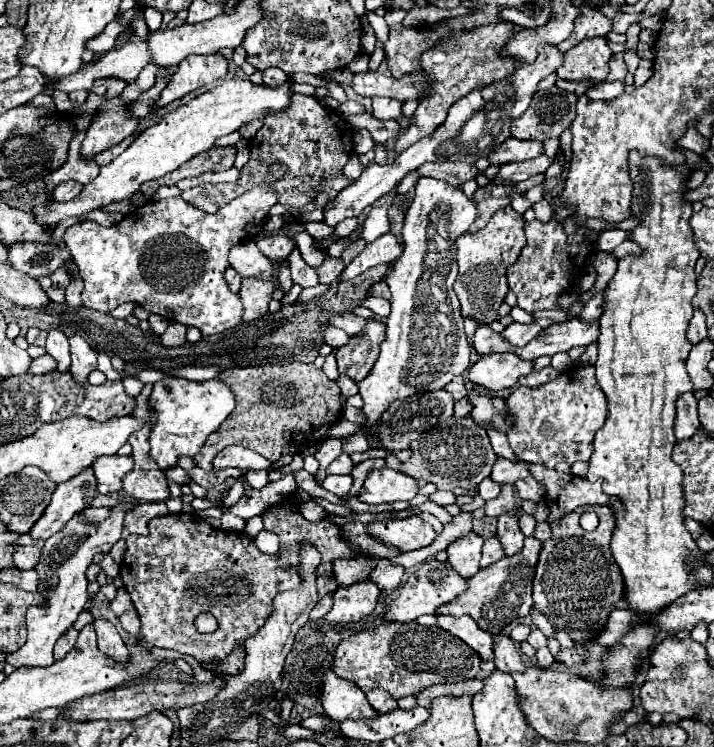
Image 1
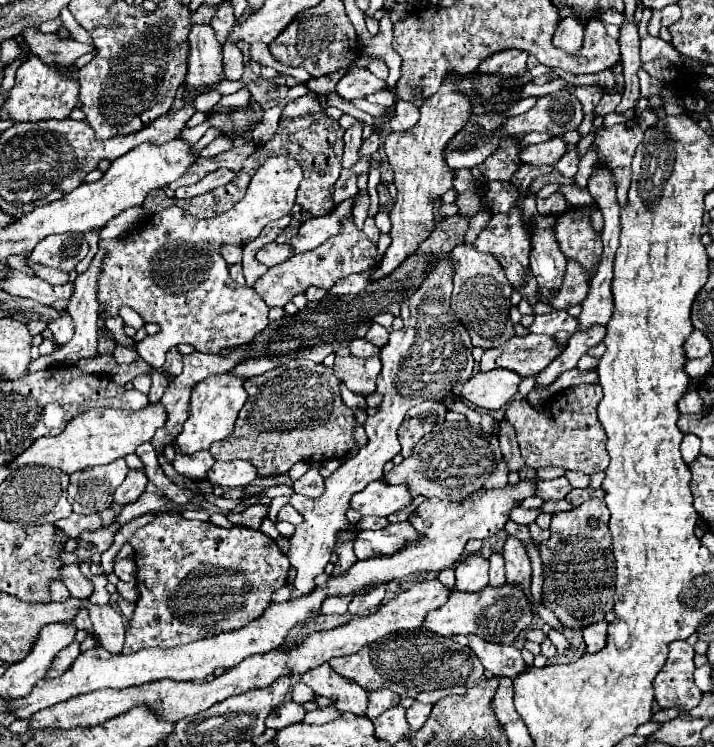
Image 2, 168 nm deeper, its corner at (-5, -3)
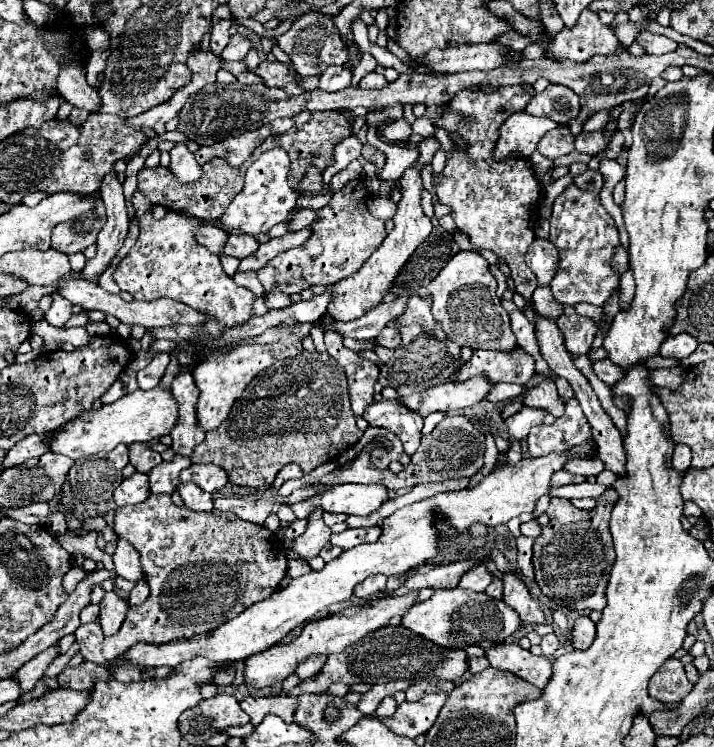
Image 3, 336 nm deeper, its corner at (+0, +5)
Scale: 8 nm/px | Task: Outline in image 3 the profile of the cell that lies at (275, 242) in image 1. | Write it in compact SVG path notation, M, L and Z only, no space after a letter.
M231 234L231 238L225 244L223 254L243 260L243 258L251 256L251 252L255 252L255 248L259 248L259 242L253 236L249 236L249 234Z

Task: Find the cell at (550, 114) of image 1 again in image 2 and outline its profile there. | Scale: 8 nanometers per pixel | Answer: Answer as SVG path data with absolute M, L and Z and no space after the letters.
M554 92L538 98L536 106L528 112L508 118L502 124L504 134L528 134L528 132L554 132L564 134L576 130L584 118L582 104L568 92Z

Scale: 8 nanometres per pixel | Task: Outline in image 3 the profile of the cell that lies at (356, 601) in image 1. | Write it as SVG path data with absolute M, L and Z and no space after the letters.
M379 574L369 576L367 580L363 580L361 584L355 586L355 592L353 592L353 594L355 594L357 598L367 600L367 598L371 598L371 596L377 596L381 590L385 590L385 582L387 582L387 576L379 576Z

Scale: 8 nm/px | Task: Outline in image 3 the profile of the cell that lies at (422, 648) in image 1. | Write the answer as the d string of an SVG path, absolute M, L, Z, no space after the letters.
M383 626L365 638L357 640L355 644L347 646L339 654L331 654L323 666L323 670L301 682L297 688L291 690L293 696L299 694L319 694L329 688L333 682L343 684L377 684L379 680L459 680L469 670L467 664L467 652L465 650L453 650L453 648L439 648L431 644L429 640L423 640L423 636L415 636L415 632L407 632L407 628L399 626Z

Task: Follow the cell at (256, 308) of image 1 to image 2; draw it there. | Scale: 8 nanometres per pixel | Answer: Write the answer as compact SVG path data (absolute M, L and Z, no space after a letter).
M344 218L342 230L338 236L328 238L324 244L320 244L312 252L296 254L296 256L288 258L286 262L278 264L274 268L268 268L268 272L260 280L256 280L254 290L262 296L262 300L268 306L282 306L284 308L296 294L306 292L310 286L324 288L328 292L340 278L370 270L376 264L376 256L378 256L376 242L368 240L366 234L354 226L354 218Z

